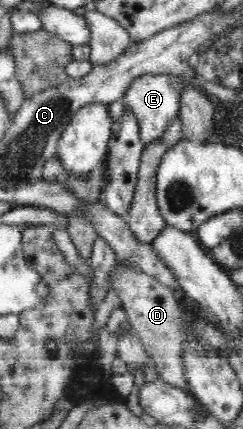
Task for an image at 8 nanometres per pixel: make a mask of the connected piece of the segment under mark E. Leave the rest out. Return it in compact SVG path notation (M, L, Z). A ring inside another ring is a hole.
M150 73L136 77L130 87L126 89L122 101L126 108L130 108L130 111L134 112L139 123L140 139L145 146L158 141L164 135L164 131L168 131L168 125L181 112L179 91L178 76Z

